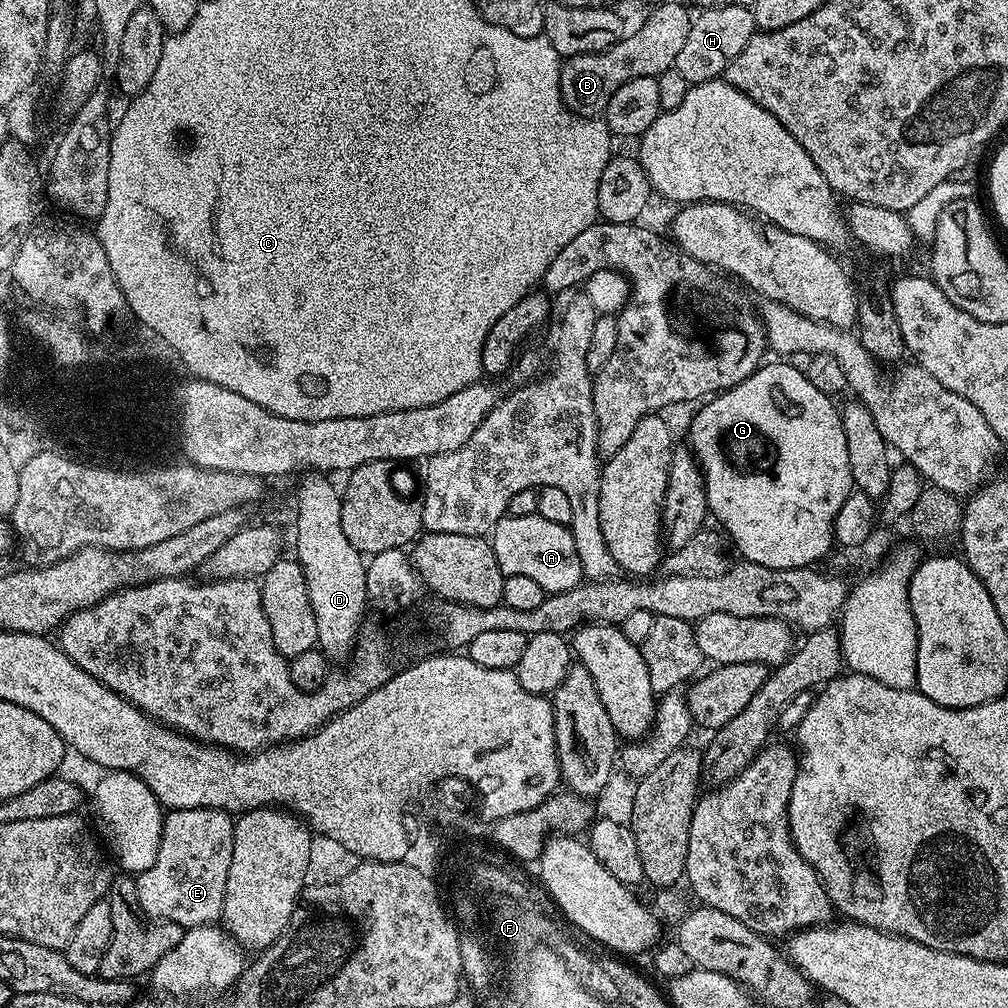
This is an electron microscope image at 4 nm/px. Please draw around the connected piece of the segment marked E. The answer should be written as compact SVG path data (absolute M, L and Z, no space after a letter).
M178 808L165 815L158 858L150 870L135 877L140 910L145 916L181 924L186 930L203 924L215 925L223 917L226 878L234 850L233 823L233 817L219 808Z

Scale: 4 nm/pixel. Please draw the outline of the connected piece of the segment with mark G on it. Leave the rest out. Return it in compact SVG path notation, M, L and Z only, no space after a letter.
M768 364L757 368L750 378L746 378L738 386L729 388L727 392L713 395L707 401L708 408L716 412L700 412L692 420L688 432L692 435L690 451L696 457L700 471L704 474L704 485L706 486L706 498L708 499L709 513L728 531L730 539L736 543L736 548L741 552L743 559L750 564L761 564L771 568L807 568L815 565L815 560L820 560L831 548L834 548L834 537L832 527L838 510L842 510L842 502L852 491L852 475L850 474L850 454L846 454L846 434L842 430L841 409L835 408L833 397L822 394L814 382L808 380L803 371L800 372L792 364Z

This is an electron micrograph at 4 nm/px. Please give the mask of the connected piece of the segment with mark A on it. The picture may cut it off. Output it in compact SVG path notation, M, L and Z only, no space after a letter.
M538 515L530 516L509 516L500 517L495 528L490 533L490 543L494 550L494 558L498 558L498 566L504 577L522 574L542 586L545 594L553 592L565 592L574 586L578 586L585 579L582 570L582 562L578 558L578 550L574 550L574 538L571 527L559 524L558 522L546 522L546 518Z

